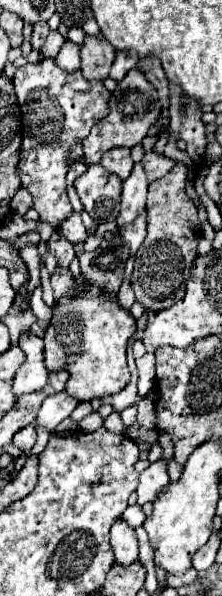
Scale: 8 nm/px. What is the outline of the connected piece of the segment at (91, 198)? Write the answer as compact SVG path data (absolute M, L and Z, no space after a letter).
M88 166L88 170L74 180L78 196L96 224L116 220L120 212L120 190L122 180L98 166Z

